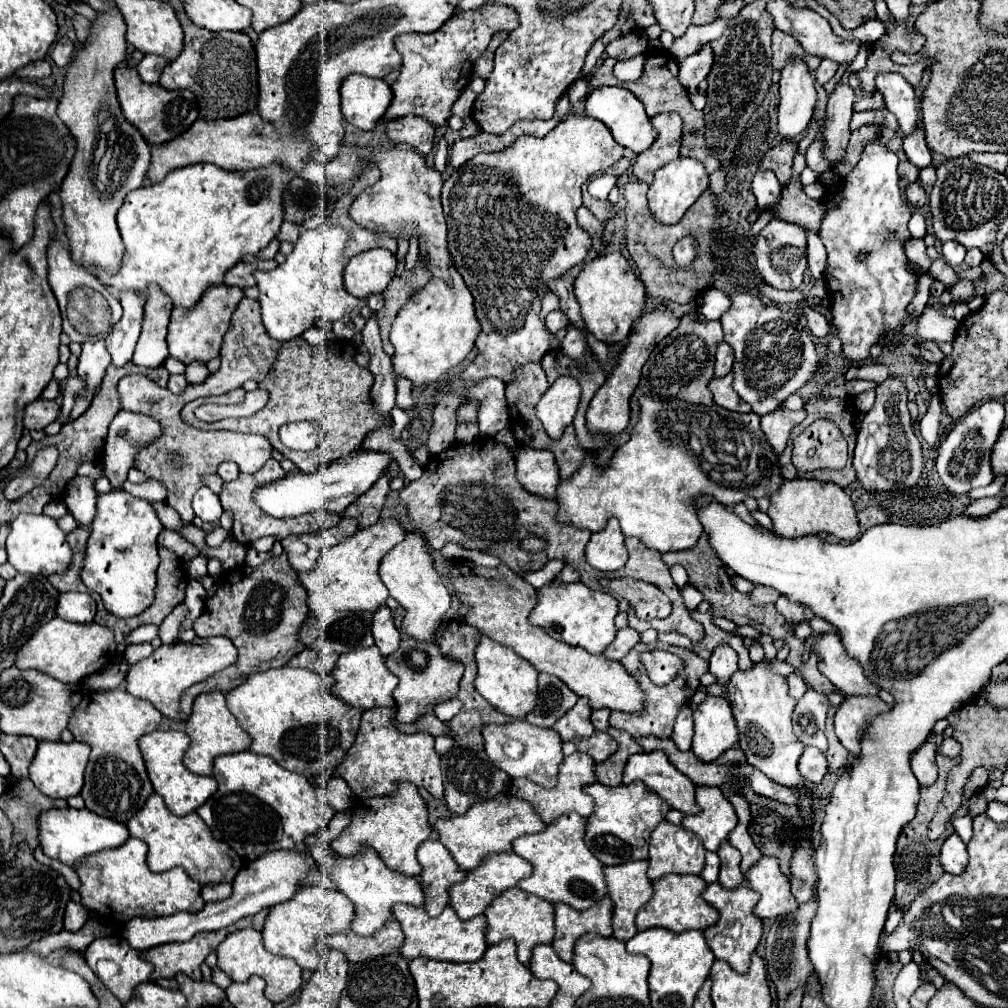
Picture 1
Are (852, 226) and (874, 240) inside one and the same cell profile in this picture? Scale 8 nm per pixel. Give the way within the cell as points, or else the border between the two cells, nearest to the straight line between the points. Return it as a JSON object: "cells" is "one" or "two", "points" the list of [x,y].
{"cells":"one","points":[[862,232]]}

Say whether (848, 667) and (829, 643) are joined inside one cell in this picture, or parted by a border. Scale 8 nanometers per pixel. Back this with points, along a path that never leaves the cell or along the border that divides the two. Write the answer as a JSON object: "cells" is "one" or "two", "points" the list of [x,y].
{"cells":"one","points":[[831,662]]}

